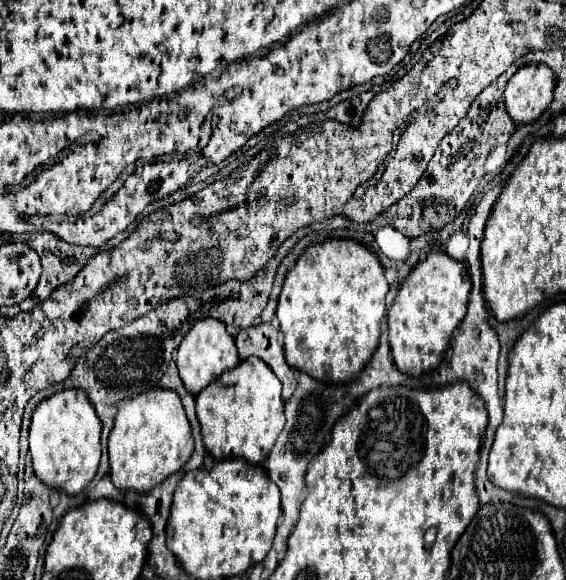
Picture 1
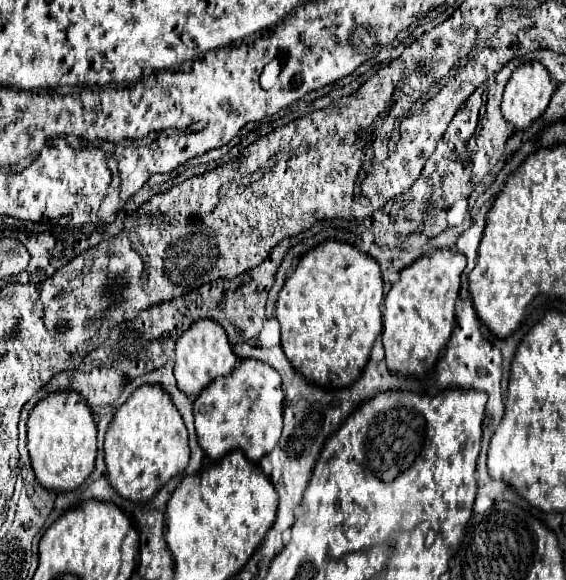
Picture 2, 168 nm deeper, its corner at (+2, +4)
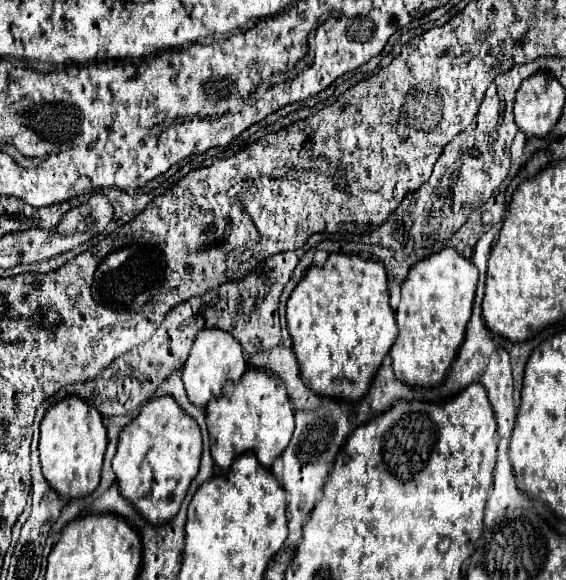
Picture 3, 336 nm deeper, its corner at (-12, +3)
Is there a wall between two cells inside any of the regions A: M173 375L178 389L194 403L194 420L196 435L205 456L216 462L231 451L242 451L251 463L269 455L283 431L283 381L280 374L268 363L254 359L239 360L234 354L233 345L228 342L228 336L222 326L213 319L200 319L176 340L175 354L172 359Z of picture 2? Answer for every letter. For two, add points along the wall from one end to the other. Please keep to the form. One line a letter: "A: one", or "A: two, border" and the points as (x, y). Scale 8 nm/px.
A: two, border (239, 360), (228, 374), (218, 376), (212, 380), (194, 400)

